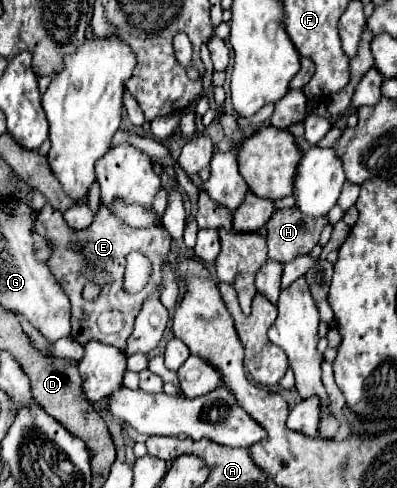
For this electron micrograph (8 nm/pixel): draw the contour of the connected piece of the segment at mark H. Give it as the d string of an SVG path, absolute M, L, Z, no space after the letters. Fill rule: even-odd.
M298 208L274 210L266 222L268 258L278 264L288 264L296 256L308 254L320 240L326 218L302 214Z

